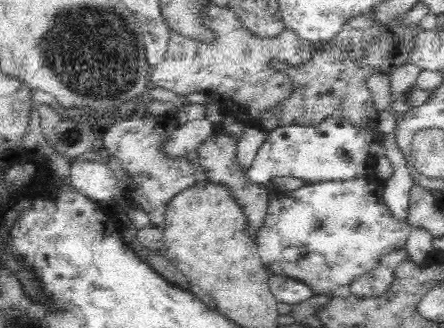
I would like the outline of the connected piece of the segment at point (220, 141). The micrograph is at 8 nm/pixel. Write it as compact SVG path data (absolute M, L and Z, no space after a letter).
M225 129L215 130L211 137L207 138L198 148L199 164L207 171L209 181L213 184L222 184L232 194L235 204L243 211L248 219L248 226L253 230L253 234L259 232L263 227L266 210L268 207L269 189L248 181L246 171L237 164L237 139L231 137Z

